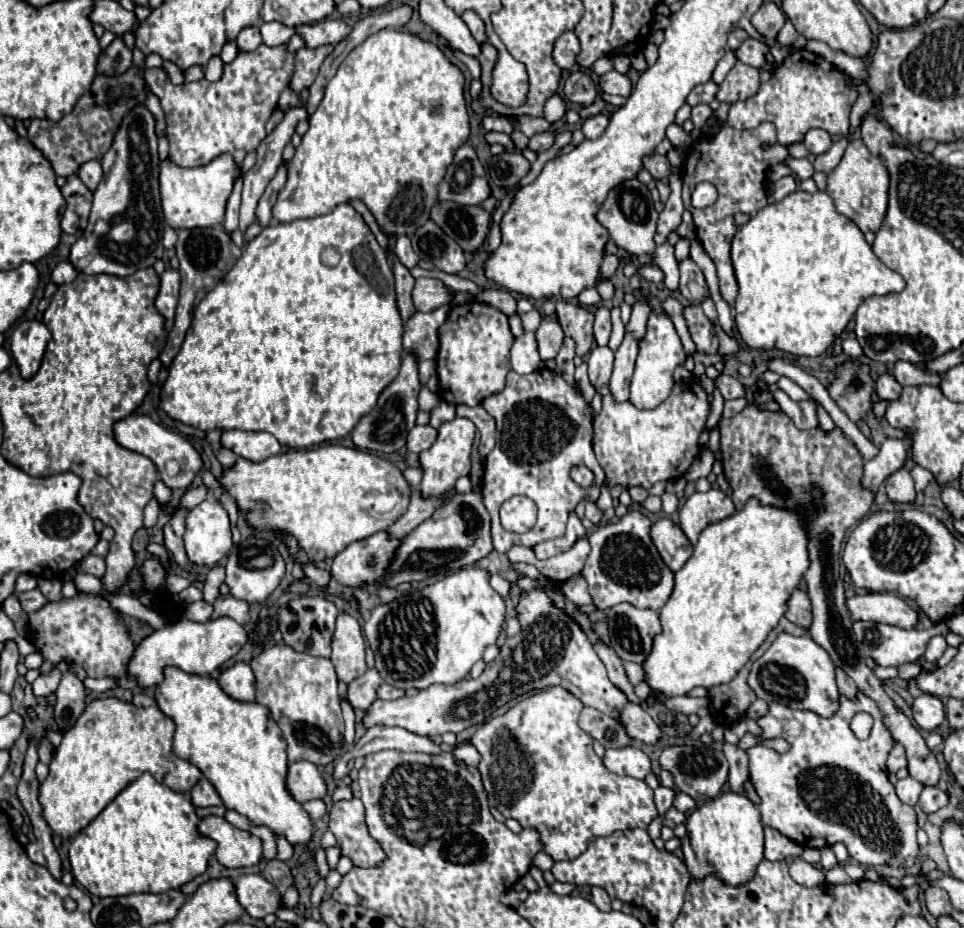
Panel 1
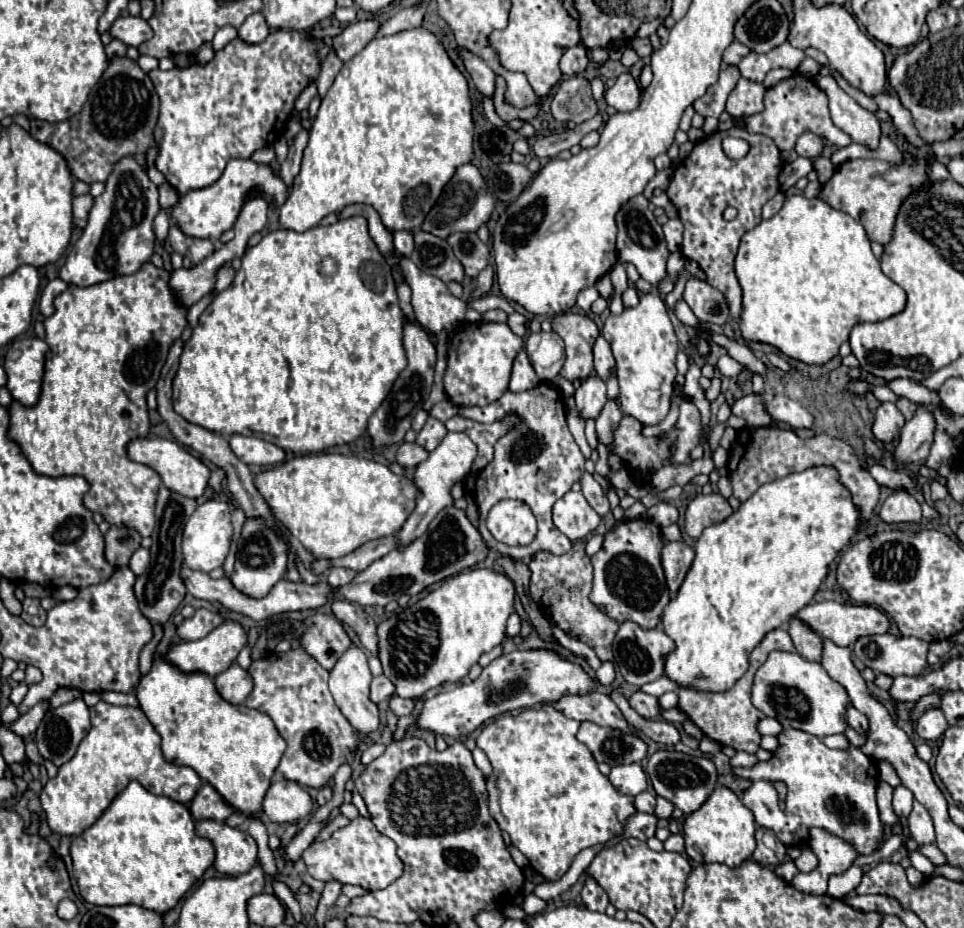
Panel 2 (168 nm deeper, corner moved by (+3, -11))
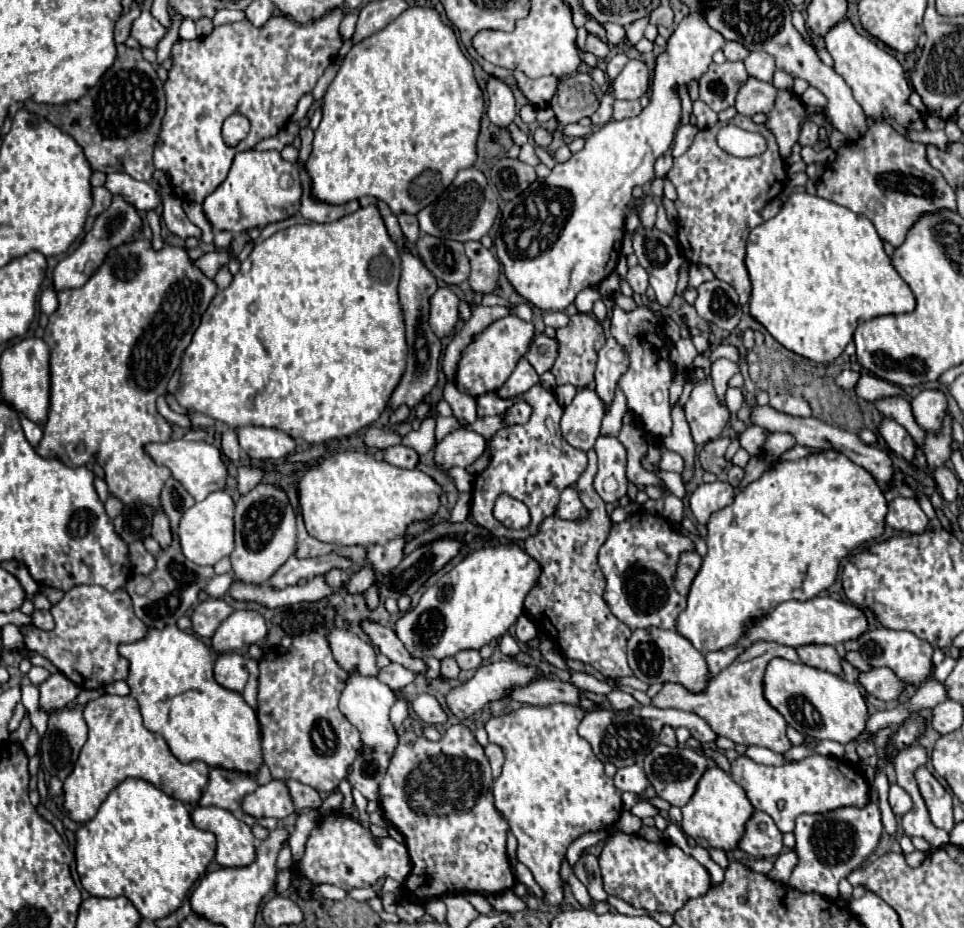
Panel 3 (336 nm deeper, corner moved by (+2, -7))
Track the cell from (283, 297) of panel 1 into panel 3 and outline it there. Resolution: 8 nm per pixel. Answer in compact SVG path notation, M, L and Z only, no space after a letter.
M368 205L368 207L360 207L356 213L350 213L334 223L310 223L310 225L292 225L284 231L278 231L274 233L272 237L260 241L254 245L252 253L242 261L240 265L240 271L234 275L232 283L224 289L224 291L218 291L216 297L212 299L212 303L208 305L206 313L202 315L202 321L192 337L192 343L188 345L188 349L184 351L184 359L182 359L182 367L180 367L180 383L178 383L178 389L176 389L176 401L184 407L184 409L190 409L190 411L198 411L202 415L208 415L216 421L222 421L230 427L246 427L246 425L256 425L256 427L274 427L274 429L280 429L284 431L286 435L290 435L292 439L302 439L310 445L314 443L326 443L326 441L332 441L332 439L340 439L340 437L346 437L346 435L352 435L352 433L358 433L360 429L368 427L370 423L374 423L380 413L386 409L386 403L388 403L388 397L392 395L394 387L398 385L402 373L404 373L404 367L406 367L406 339L404 339L404 319L402 319L402 309L400 309L400 301L398 301L398 279L400 279L400 257L398 257L398 251L394 247L394 241L388 237L386 233L386 227L384 227L384 221L378 213L378 209L374 205Z

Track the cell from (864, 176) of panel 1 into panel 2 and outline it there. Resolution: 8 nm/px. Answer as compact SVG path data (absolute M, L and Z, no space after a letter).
M919 157L921 163L917 167L909 167L909 163L885 163L881 159L853 159L839 165L833 173L833 177L821 187L819 197L831 205L837 211L843 211L851 215L855 221L859 221L869 239L877 241L881 245L887 245L893 237L893 227L897 219L897 211L901 203L913 195L913 191L921 191L921 187L929 187L929 165L927 159Z

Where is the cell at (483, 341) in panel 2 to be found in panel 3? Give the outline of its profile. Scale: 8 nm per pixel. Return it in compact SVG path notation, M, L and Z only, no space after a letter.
M514 315L498 319L490 327L486 327L482 333L474 335L472 343L464 349L462 359L458 363L458 371L454 379L458 391L472 395L472 397L498 391L506 383L510 373L514 371L518 359L528 351L532 337L534 337L532 323L526 323Z

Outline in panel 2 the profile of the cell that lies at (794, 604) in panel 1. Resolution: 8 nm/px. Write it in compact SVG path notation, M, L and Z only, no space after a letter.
M791 619L789 621L789 635L793 639L795 651L809 661L821 663L821 653L823 653L823 639L813 633L809 627L805 627L801 621Z

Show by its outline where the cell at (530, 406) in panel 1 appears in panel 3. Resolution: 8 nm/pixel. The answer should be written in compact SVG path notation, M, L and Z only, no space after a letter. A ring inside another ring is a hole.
M534 385L530 391L526 391L518 397L512 397L512 399L504 399L496 393L486 393L476 399L476 403L478 403L476 413L478 413L478 417L498 415L498 413L504 413L506 407L510 407L516 401L526 401L532 405L534 411L532 411L530 421L524 425L504 427L496 433L496 437L490 443L490 465L478 475L478 479L474 481L474 487L472 487L472 517L474 517L474 521L478 525L486 527L494 537L508 539L514 543L526 541L528 537L538 533L540 523L546 517L554 515L560 493L566 487L570 487L572 483L576 483L576 479L588 465L586 453L578 451L576 447L570 447L564 441L562 431L560 431L560 417L562 417L564 409L556 401L554 393L550 389L544 389L542 385ZM500 493L508 493L510 497L526 503L526 507L532 513L532 535L514 535L508 527L502 527L502 523L498 523L494 519L492 507Z

